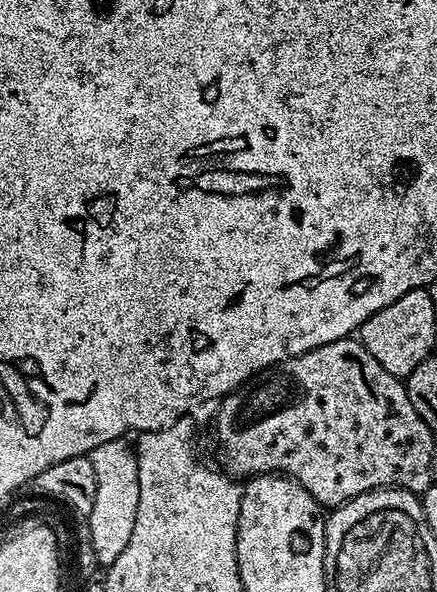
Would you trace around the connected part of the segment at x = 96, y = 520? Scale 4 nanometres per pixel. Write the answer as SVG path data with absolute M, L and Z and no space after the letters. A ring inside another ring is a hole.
M125 439L107 441L89 454L98 489L86 521L92 530L92 546L101 567L112 566L122 554L134 530L138 510L138 470L135 449Z

